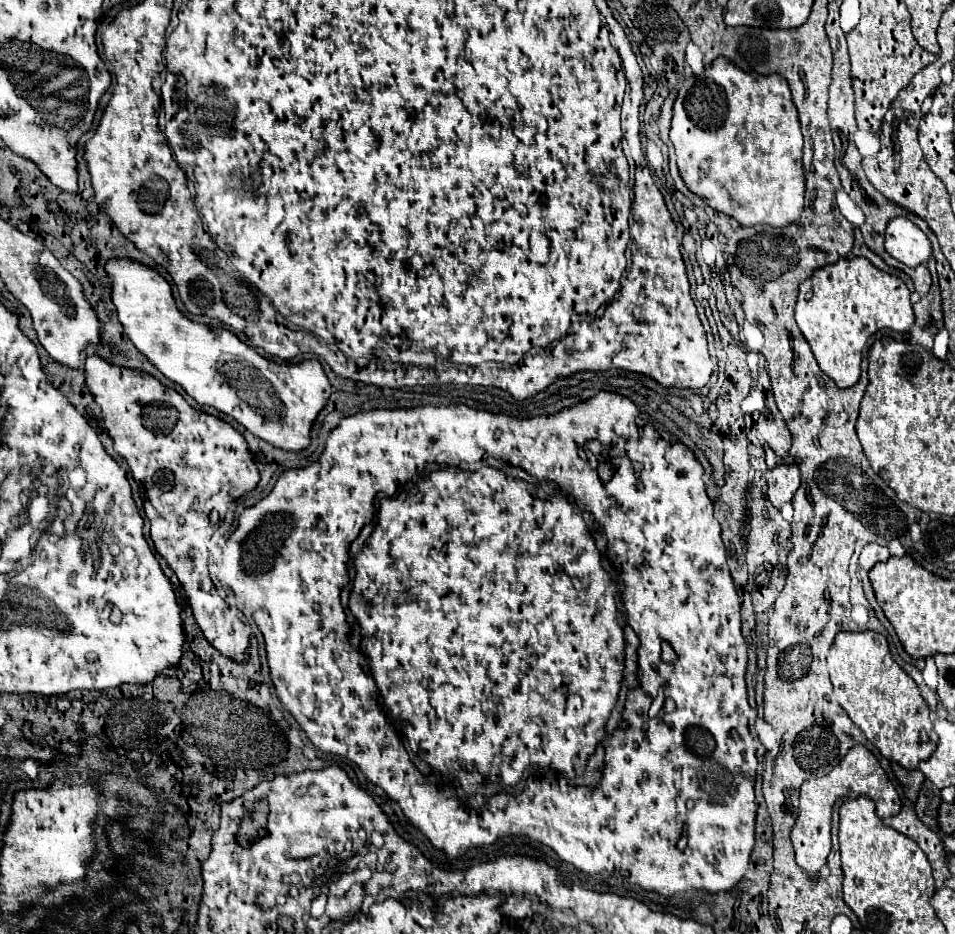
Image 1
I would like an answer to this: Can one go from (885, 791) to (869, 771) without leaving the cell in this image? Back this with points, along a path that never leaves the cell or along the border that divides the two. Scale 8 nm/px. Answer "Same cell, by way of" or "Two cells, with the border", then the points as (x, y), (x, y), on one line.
Same cell, by way of (880, 772)

